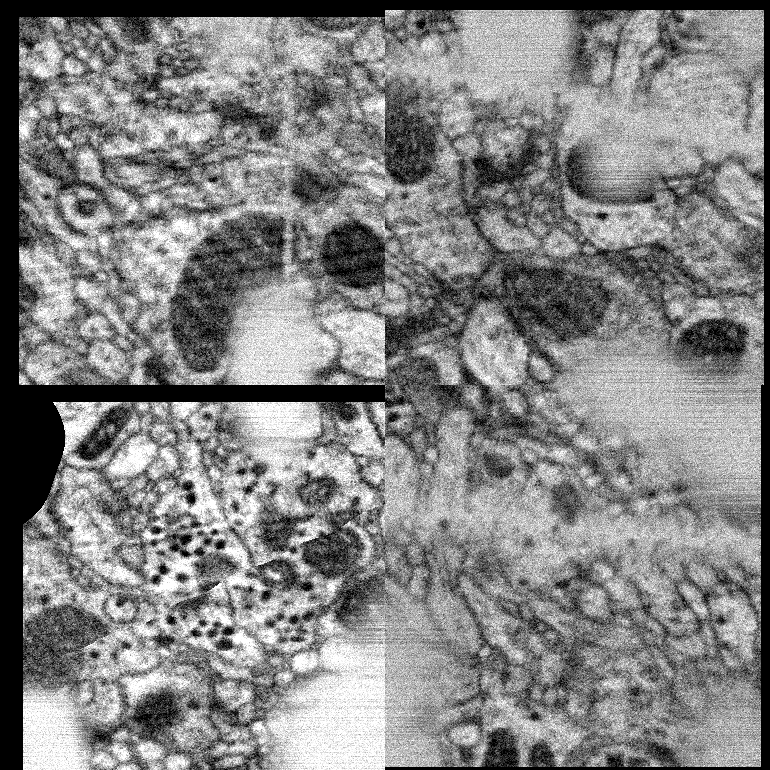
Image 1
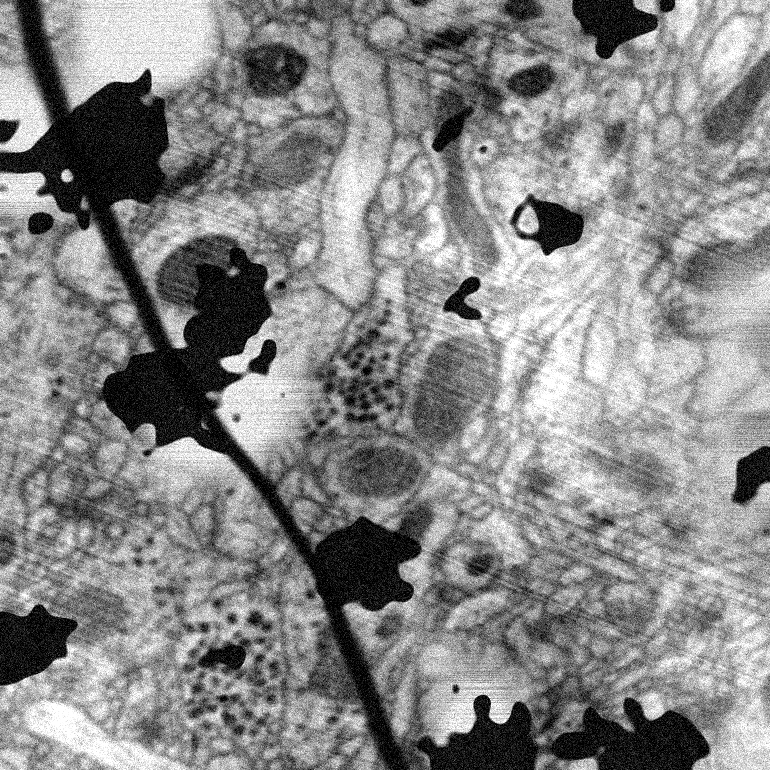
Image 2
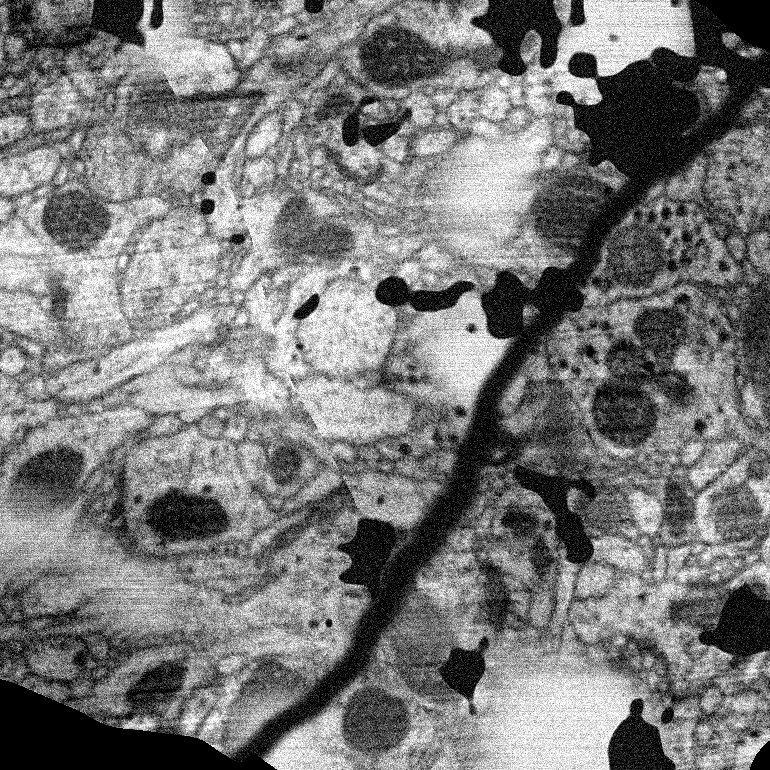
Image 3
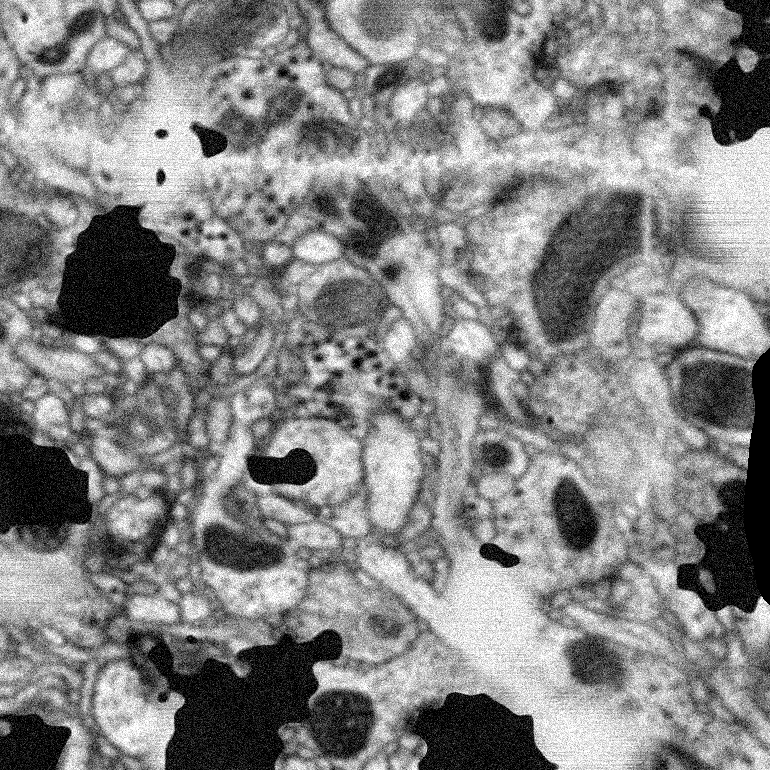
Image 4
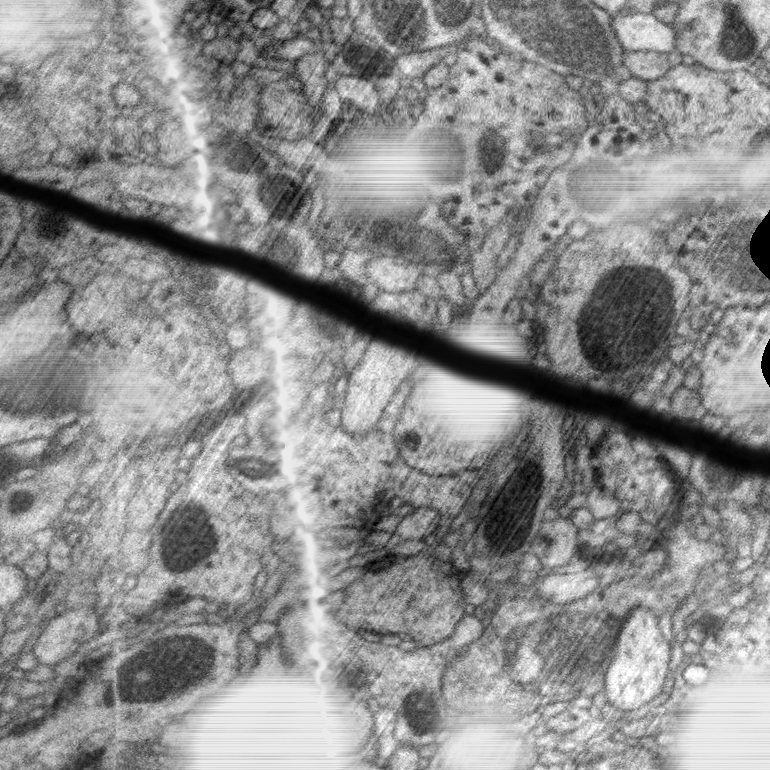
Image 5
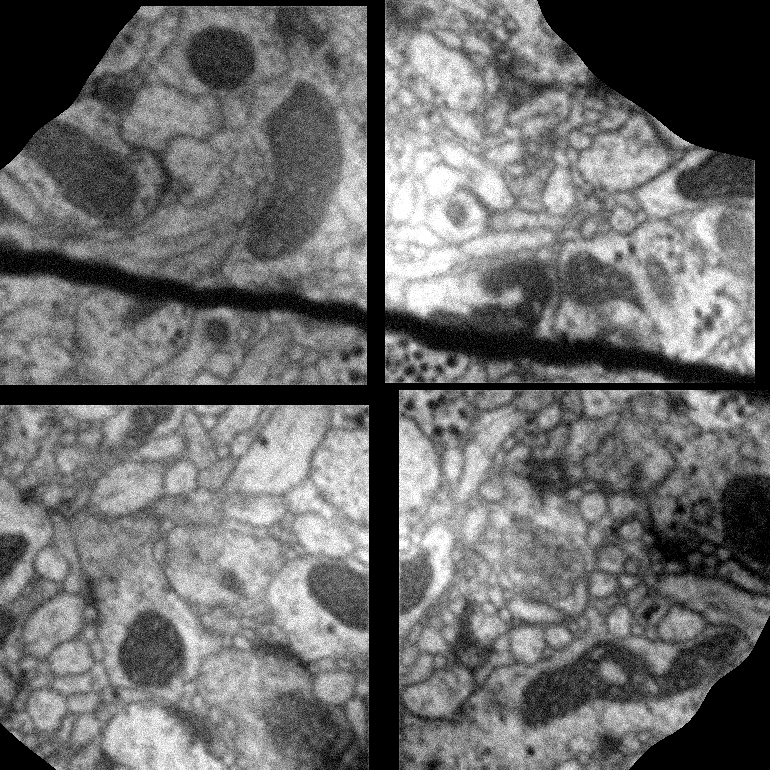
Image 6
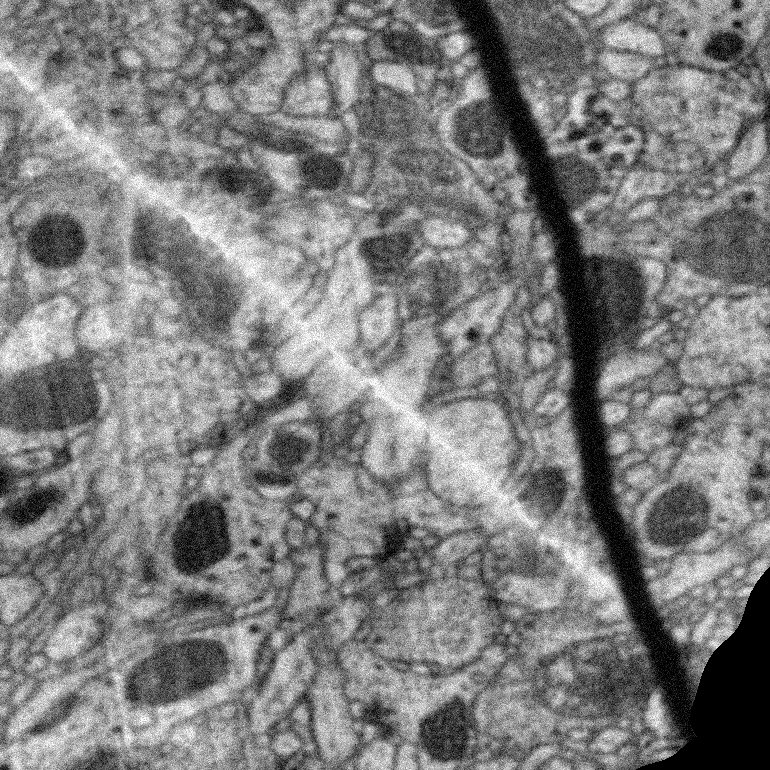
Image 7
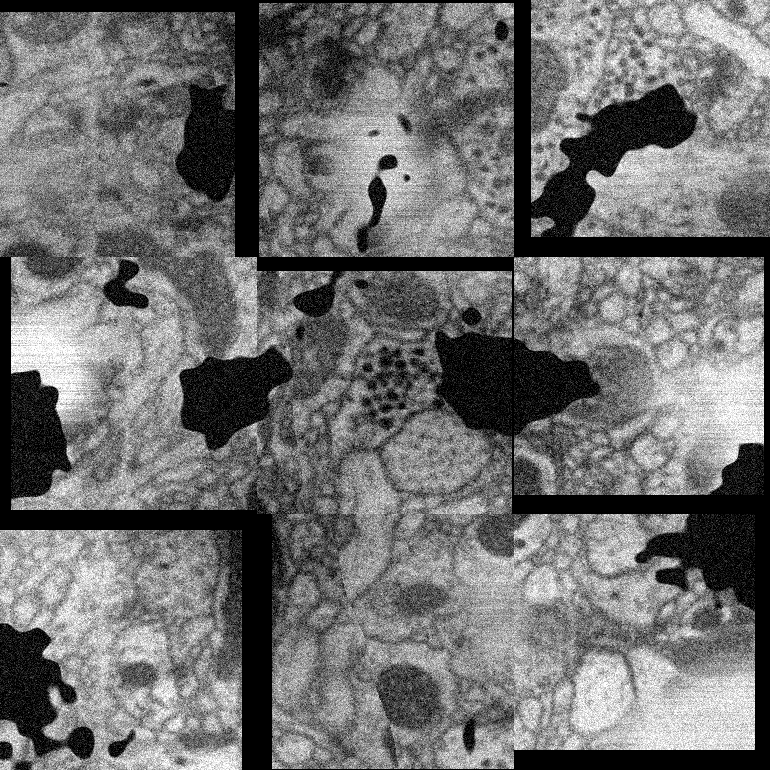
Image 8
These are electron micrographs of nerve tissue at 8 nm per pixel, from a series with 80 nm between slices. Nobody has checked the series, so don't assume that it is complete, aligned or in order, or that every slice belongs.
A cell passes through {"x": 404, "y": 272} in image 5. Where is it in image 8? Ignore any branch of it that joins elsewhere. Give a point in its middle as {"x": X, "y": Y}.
{"x": 453, "y": 220}

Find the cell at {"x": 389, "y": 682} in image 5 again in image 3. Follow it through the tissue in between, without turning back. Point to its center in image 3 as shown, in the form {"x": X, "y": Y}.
{"x": 85, "y": 234}

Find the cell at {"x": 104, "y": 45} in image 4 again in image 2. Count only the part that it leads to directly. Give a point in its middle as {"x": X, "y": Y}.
{"x": 70, "y": 727}

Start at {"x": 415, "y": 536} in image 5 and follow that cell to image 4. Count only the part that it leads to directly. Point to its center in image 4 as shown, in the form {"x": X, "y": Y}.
{"x": 315, "y": 536}

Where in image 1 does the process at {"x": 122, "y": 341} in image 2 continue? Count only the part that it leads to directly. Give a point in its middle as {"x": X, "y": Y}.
{"x": 457, "y": 117}

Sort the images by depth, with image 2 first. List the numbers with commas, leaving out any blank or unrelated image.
2, 8, 6, 1, 4, 3, 7, 5

